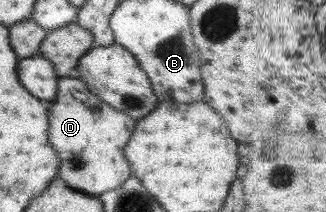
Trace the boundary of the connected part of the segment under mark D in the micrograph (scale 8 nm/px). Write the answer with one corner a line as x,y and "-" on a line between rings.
75,75
68,77
57,77
55,97
48,106
48,144
56,152
58,158
58,178
68,184
68,188
97,196
110,189
116,188
130,176
128,164
122,149
126,146
126,140
130,138
130,132
134,130
133,118
123,112
114,110
108,104
102,102
96,95
87,90
87,86

